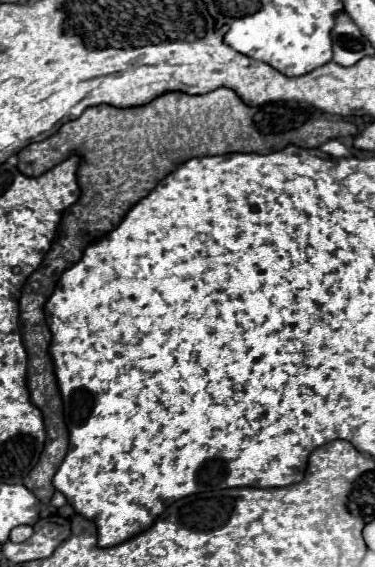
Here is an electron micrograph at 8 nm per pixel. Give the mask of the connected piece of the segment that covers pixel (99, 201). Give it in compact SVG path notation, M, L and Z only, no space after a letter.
M217 88L203 96L189 96L183 92L167 92L157 100L141 108L113 108L113 106L93 106L87 108L79 118L65 122L57 134L43 142L23 148L19 158L19 172L25 176L41 176L53 168L53 164L63 162L69 156L79 156L79 186L83 190L83 208L69 210L69 216L61 220L57 236L47 252L43 264L29 276L23 286L21 308L21 336L27 350L27 386L31 392L31 402L43 412L47 442L41 452L37 466L23 478L23 484L41 500L49 504L55 492L51 480L61 466L67 446L69 432L63 418L61 392L57 388L55 366L49 354L51 332L45 322L43 306L53 294L53 288L61 274L79 262L85 248L111 230L115 230L127 210L145 198L167 174L171 174L181 162L197 156L217 156L231 152L257 152L271 154L293 144L299 148L319 148L331 138L357 136L357 126L347 120L329 120L323 114L313 114L311 106L297 102L275 102L259 108L251 108L241 102L241 98L229 88Z

